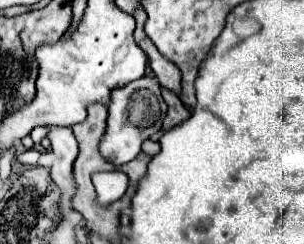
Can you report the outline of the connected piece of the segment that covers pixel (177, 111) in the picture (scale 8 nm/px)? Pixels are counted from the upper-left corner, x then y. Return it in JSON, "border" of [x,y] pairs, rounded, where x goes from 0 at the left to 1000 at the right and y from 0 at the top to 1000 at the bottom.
{"border":[[[530,357],[530,381],[536,381],[536,398],[543,398],[543,414],[549,414],[556,447],[549,447],[549,480],[543,480],[543,496],[536,496],[530,537],[523,537],[523,545],[510,545],[510,553],[497,561],[503,578],[523,578],[523,561],[530,561],[549,529],[563,529],[569,512],[589,512],[602,488],[615,488],[615,480],[622,480],[615,439],[595,422],[595,406],[589,406],[582,389],[556,381],[543,357]]]}

